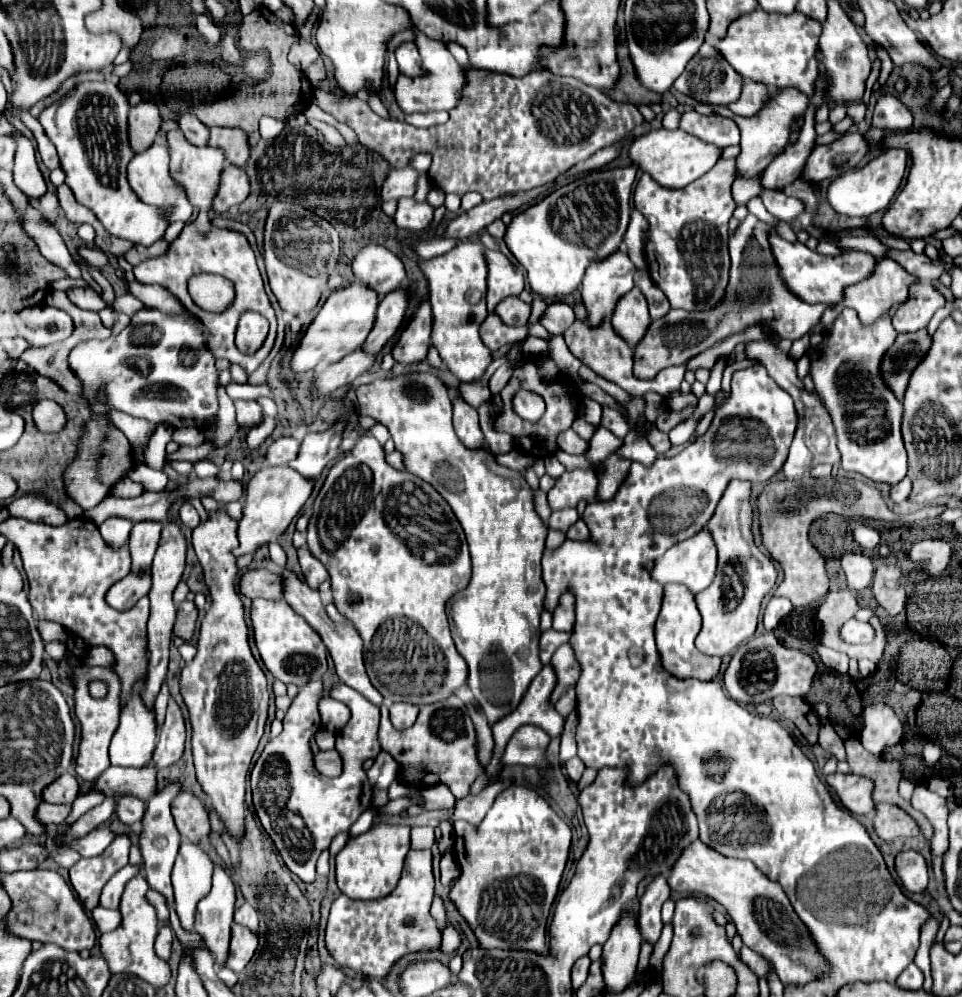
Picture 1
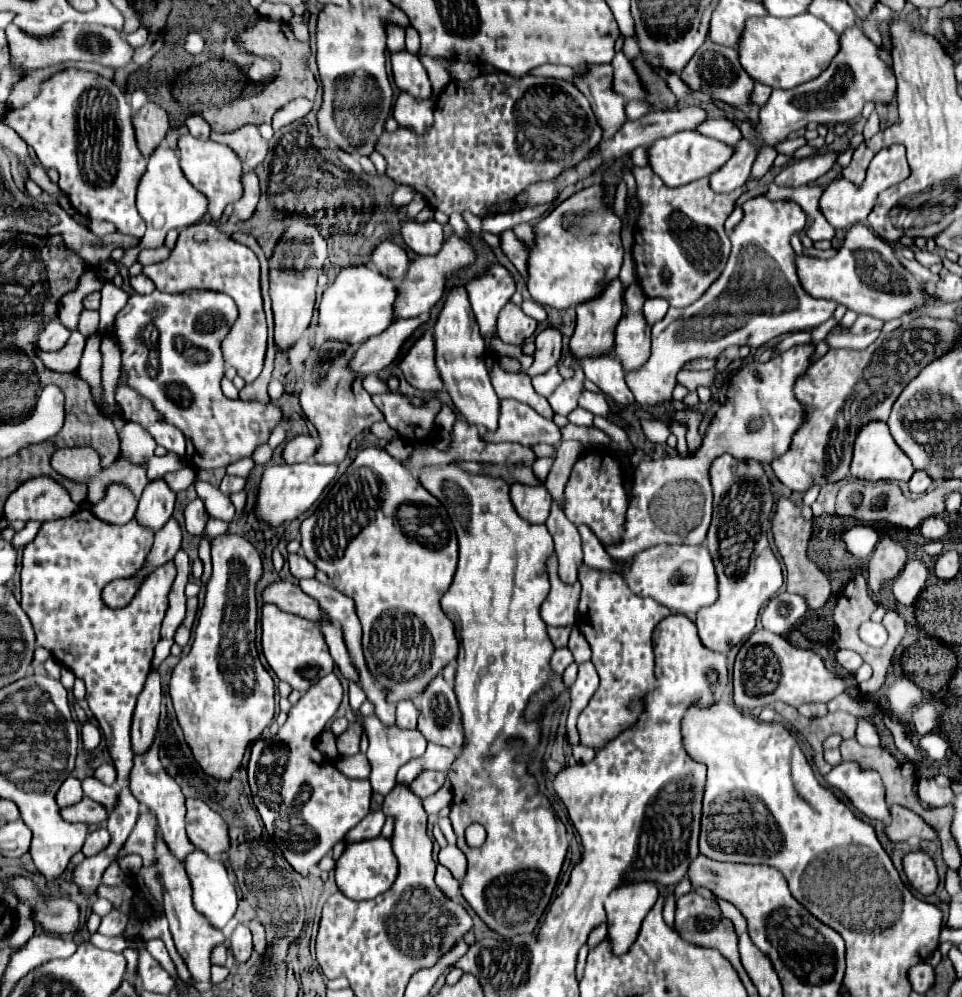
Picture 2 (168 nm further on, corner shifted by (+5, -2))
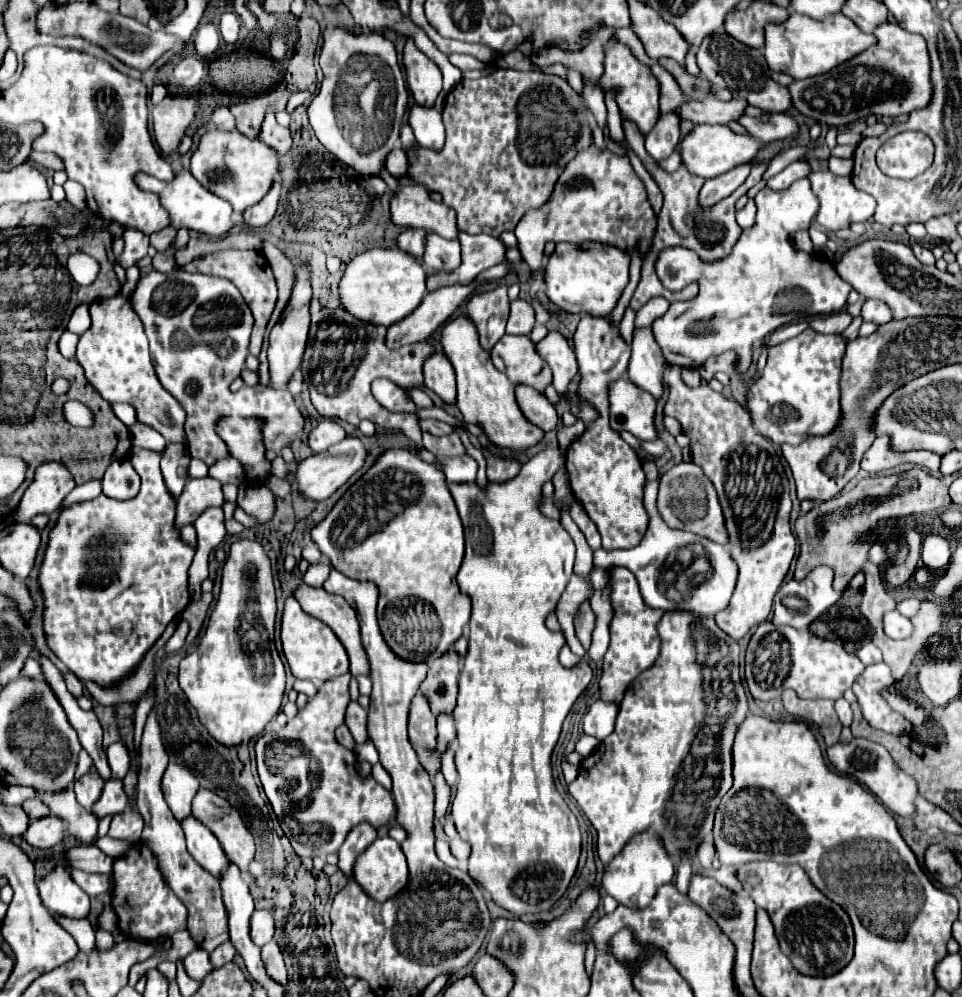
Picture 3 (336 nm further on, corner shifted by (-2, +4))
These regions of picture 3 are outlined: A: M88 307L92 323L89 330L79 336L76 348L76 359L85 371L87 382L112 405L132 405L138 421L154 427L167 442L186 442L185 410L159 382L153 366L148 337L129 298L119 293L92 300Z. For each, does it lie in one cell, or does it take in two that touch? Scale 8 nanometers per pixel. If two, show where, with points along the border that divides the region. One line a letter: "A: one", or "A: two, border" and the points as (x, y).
A: one

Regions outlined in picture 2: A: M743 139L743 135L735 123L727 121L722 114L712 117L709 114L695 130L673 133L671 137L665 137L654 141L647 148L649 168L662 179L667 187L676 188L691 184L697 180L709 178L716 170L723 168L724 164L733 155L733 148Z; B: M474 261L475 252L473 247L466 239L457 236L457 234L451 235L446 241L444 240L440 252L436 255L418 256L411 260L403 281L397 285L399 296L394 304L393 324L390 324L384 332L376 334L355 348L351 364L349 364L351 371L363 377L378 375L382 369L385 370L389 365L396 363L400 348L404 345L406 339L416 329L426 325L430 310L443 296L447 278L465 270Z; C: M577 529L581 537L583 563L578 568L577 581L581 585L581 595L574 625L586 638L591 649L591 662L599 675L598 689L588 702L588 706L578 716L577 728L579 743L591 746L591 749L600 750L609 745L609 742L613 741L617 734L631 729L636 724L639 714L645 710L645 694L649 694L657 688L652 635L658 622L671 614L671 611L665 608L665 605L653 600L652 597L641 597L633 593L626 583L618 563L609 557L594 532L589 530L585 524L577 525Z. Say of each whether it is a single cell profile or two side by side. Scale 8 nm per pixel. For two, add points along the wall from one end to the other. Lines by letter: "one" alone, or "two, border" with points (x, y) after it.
A: two, border (694, 130), (722, 141), (732, 148)
B: two, border (428, 313), (424, 312), (418, 316), (399, 318), (394, 321)
C: two, border (583, 561), (590, 567), (618, 569)

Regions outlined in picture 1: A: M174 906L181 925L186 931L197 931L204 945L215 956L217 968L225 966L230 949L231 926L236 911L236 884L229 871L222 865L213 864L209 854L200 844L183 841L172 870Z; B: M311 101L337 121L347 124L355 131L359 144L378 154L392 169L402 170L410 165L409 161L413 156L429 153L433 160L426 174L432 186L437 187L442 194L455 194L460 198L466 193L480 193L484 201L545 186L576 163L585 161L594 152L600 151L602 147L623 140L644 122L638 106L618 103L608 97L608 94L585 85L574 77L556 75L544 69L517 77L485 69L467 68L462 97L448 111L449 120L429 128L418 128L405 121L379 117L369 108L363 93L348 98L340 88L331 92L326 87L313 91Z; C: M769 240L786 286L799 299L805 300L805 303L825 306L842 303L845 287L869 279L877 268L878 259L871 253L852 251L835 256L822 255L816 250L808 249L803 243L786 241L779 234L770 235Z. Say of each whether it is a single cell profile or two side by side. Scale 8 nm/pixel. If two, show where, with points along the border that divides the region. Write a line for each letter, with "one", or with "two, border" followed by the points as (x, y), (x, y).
A: two, border (214, 864), (211, 873), (211, 885), (196, 903), (193, 915), (194, 928)
B: one
C: one

